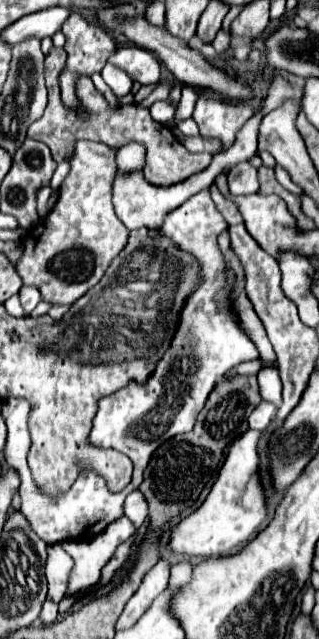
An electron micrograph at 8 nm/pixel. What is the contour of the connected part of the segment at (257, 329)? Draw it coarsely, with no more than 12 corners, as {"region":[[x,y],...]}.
{"region":[[234,252],[228,266],[236,274],[234,306],[246,336],[260,358],[276,364],[258,314],[244,290],[246,274]]}

